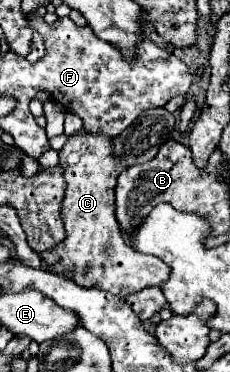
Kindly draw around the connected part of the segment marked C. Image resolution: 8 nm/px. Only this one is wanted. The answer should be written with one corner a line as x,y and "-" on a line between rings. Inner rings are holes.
86,133
72,135
60,151
60,167
66,179
66,195
62,201
62,221
66,239
40,253
44,267
56,275
76,281
80,287
96,287
118,297
126,297
144,287
160,287
168,275
170,267
154,255
134,251
122,237
116,207
114,189
116,177
126,165
112,157
110,137

